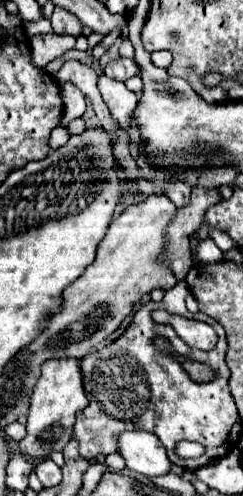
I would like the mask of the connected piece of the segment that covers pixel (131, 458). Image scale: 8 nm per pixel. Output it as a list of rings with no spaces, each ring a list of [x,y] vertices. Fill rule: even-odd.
[[[124,431],[116,435],[118,453],[124,457],[126,467],[146,477],[164,475],[170,471],[172,463],[166,457],[160,439],[148,431]]]

